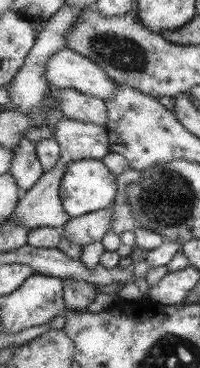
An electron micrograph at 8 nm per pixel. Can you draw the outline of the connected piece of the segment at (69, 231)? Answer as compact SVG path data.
M113 207L72 218L65 226L65 237L80 247L91 245L103 240L111 230L113 220L115 220Z

